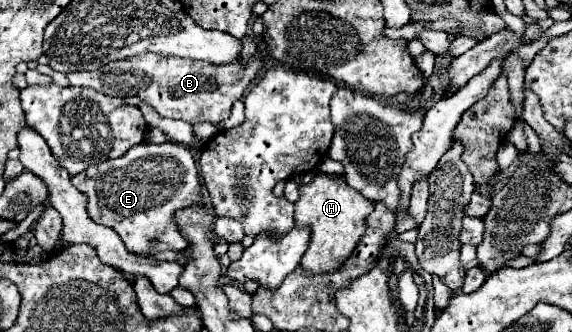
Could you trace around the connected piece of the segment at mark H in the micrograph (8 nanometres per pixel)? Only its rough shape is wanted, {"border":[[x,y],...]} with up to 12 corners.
{"border":[[314,173],[294,221],[312,227],[302,267],[334,271],[374,201],[346,177]]}

